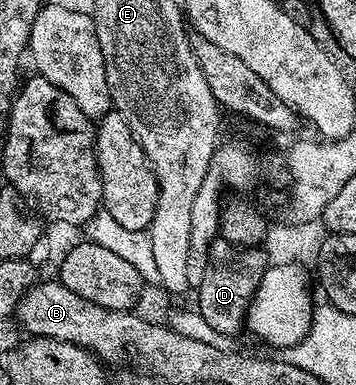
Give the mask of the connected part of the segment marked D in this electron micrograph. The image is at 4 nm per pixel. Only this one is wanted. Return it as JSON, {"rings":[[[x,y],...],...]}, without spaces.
{"rings":[[[222,236],[216,237],[207,253],[207,266],[203,269],[203,277],[197,282],[197,311],[205,318],[206,323],[217,328],[218,332],[238,335],[238,330],[244,329],[250,304],[268,267],[267,254],[263,248],[235,246],[232,242],[226,242]]]}

